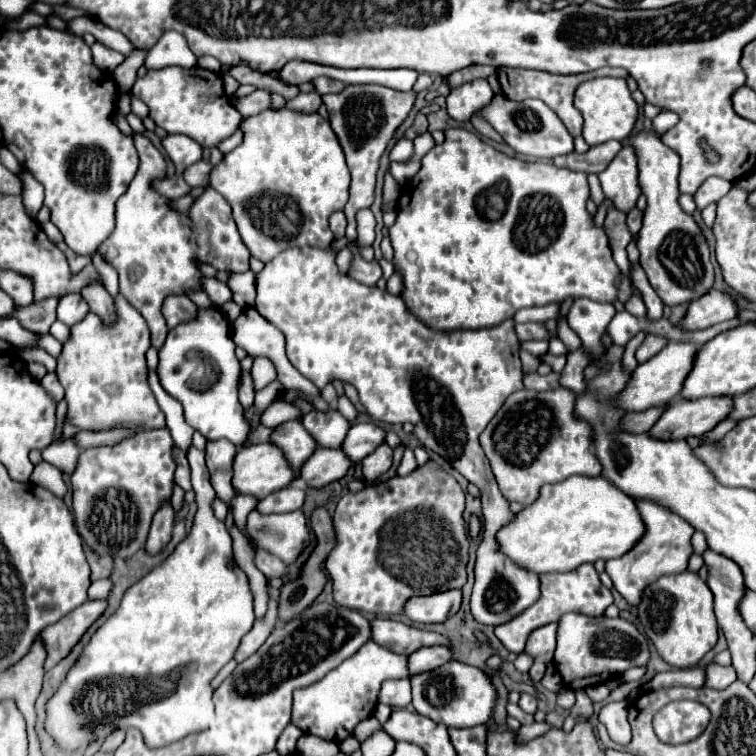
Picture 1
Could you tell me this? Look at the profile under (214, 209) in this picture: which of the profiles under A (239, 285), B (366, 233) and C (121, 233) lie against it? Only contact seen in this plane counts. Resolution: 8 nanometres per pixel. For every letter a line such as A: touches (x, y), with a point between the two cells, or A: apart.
A: touches (241, 272)
B: apart
C: touches (193, 235)

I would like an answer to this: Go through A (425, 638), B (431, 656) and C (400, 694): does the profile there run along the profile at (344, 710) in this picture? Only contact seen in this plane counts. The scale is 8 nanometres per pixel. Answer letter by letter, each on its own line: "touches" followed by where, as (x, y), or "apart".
A: touches (387, 648)
B: touches (406, 666)
C: touches (384, 681)

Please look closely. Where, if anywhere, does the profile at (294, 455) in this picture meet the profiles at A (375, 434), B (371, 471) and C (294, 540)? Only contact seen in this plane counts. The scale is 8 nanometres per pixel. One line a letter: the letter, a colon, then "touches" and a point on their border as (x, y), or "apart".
A: apart
B: apart
C: apart

